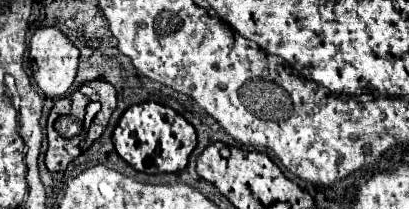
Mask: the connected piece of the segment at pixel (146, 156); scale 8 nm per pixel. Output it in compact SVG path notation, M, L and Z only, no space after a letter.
M154 101L132 105L116 125L112 135L118 155L144 173L180 173L188 165L190 153L196 149L194 127L174 109Z

